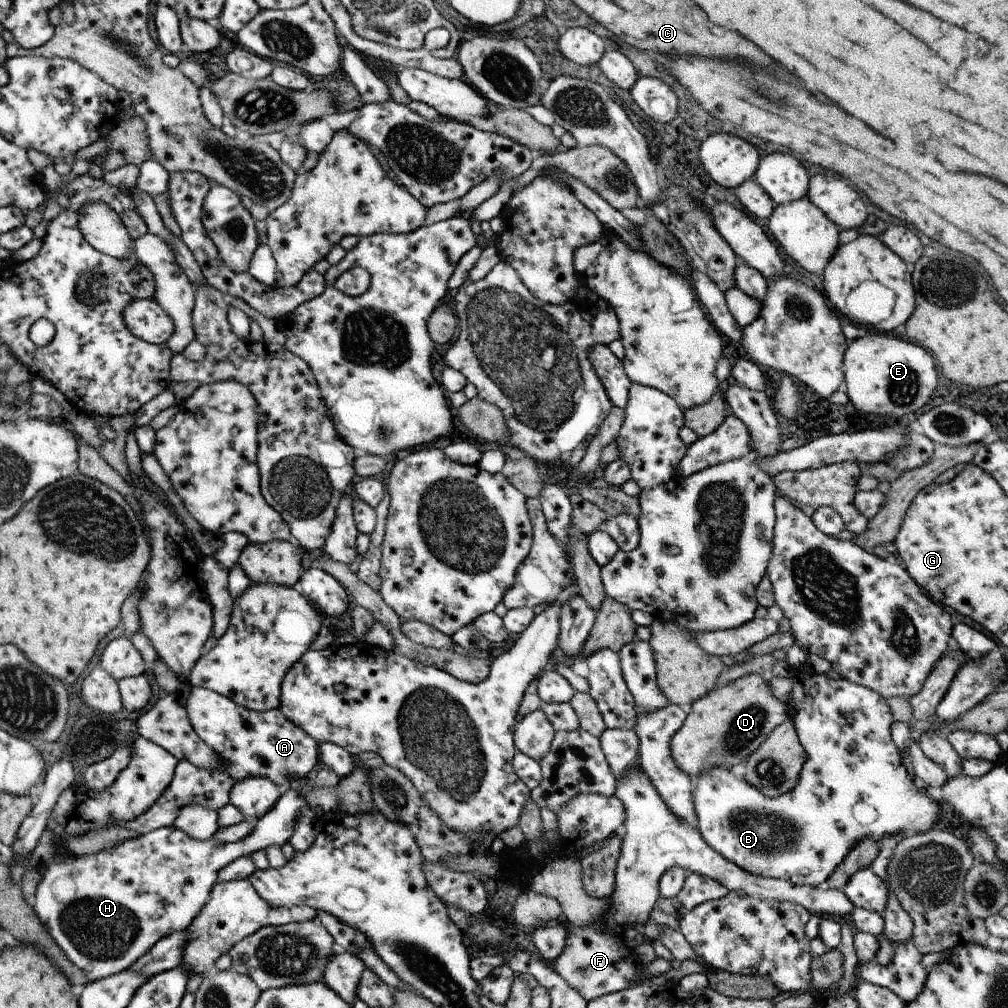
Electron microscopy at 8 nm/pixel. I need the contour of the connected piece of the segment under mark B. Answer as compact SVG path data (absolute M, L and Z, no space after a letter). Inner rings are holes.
M802 663L800 666L789 665L790 678L794 680L794 686L791 688L791 695L789 696L788 704L790 711L790 718L794 722L796 733L800 744L806 751L806 762L800 772L800 778L798 778L798 784L786 794L782 794L778 797L770 798L770 796L764 796L758 788L754 788L752 784L746 782L746 780L738 780L732 772L732 768L726 768L724 766L716 766L711 768L708 772L700 774L698 778L692 781L692 796L694 798L694 810L698 818L698 830L702 835L704 842L708 846L712 847L718 854L721 854L726 860L730 860L742 868L746 872L750 872L756 876L772 877L776 879L784 879L792 884L808 886L823 886L825 885L828 877L836 870L836 867L846 858L846 855L860 840L864 838L872 838L874 842L880 842L884 836L896 836L896 834L905 834L914 830L917 834L924 834L924 832L930 832L933 829L934 824L938 820L938 814L941 812L940 804L936 801L930 800L927 796L927 787L921 781L912 779L902 762L902 754L898 752L898 746L894 744L892 740L891 730L894 718L886 699L882 698L880 694L854 684L845 678L828 678L825 674L818 674L815 670L812 670L808 663Z

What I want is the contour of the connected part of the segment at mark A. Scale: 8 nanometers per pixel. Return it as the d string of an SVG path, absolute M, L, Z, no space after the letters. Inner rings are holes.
M192 687L186 699L186 712L198 737L210 746L223 762L221 770L202 769L188 761L179 761L171 784L158 802L148 808L148 812L128 822L114 820L110 827L134 830L138 835L162 827L172 827L180 810L189 804L200 804L216 812L227 807L230 790L240 779L265 777L285 791L296 779L311 776L321 765L319 743L298 725L287 720L279 709L252 711L212 690Z

